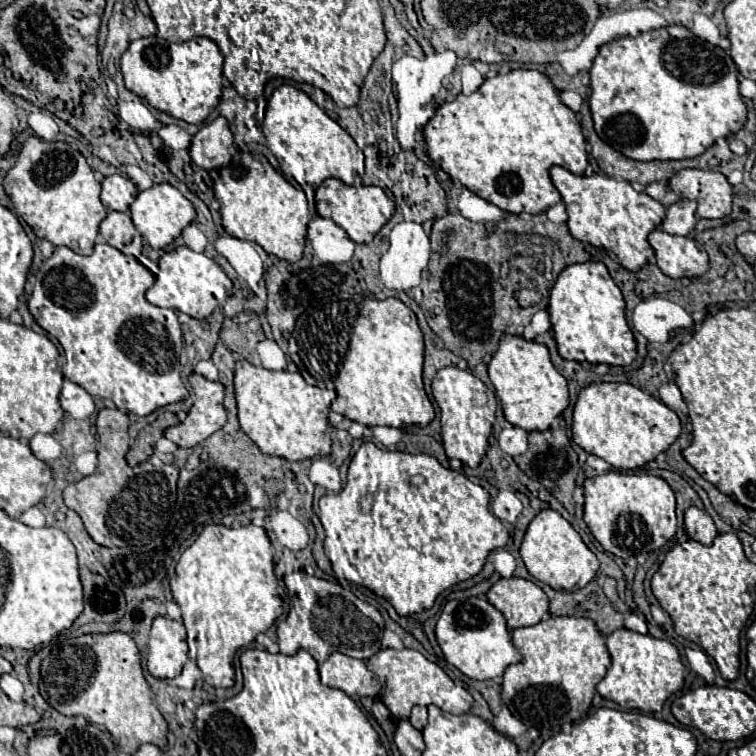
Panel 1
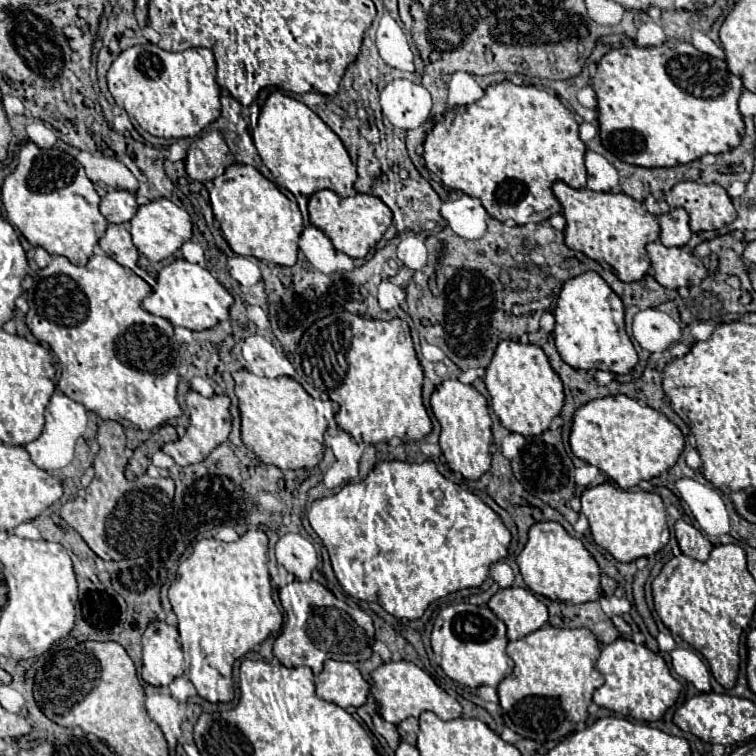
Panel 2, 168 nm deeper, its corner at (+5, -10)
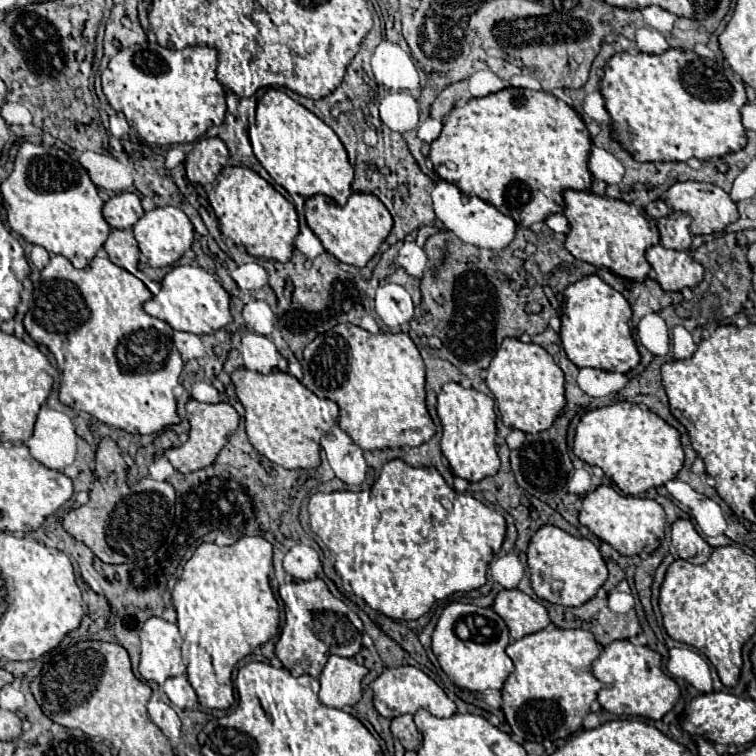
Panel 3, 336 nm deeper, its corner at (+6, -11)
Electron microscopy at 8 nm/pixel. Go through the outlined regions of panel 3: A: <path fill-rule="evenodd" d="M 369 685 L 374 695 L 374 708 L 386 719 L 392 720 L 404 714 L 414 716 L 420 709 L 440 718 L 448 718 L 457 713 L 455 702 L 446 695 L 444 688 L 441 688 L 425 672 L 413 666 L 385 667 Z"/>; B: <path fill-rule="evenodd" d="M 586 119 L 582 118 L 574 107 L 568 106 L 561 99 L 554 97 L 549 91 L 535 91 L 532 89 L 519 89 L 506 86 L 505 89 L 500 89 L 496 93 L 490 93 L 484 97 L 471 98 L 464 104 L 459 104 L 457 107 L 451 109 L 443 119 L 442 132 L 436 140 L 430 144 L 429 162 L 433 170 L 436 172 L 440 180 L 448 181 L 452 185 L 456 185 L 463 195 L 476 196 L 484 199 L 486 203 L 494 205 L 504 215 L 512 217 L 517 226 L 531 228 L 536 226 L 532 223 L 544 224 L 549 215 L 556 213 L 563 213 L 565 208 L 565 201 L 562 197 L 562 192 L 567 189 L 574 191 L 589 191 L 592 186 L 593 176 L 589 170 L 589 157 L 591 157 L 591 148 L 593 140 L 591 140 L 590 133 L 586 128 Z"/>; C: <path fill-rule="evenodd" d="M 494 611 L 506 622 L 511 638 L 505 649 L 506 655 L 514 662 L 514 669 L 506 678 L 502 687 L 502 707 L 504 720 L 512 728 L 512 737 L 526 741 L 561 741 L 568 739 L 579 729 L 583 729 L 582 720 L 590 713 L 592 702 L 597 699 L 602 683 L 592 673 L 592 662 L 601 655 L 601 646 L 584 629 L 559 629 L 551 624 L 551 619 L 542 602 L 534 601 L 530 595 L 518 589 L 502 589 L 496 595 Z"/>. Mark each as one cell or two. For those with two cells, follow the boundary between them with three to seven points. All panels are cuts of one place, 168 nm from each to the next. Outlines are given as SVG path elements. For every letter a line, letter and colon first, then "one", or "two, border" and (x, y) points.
A: one
B: one
C: two, border (551, 626), (531, 632), (511, 640)

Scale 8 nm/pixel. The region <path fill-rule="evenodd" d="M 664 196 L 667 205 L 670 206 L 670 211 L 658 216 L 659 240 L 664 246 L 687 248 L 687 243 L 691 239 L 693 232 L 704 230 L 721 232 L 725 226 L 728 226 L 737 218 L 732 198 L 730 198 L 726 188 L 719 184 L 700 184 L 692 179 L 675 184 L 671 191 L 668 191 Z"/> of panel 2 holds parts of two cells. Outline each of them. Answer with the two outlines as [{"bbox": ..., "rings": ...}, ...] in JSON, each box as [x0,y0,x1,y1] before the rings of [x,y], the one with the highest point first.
[{"bbox":[665,179,737,232],"rings":[[[692,179],[690,181],[679,182],[675,184],[671,191],[665,195],[667,205],[672,208],[683,208],[689,214],[689,226],[692,232],[701,231],[723,231],[725,226],[734,222],[737,218],[737,212],[733,207],[732,198],[726,191],[726,188],[719,184],[700,184],[698,181]]]},{"bbox":[658,208,693,247],"rings":[[[672,208],[666,214],[658,216],[660,242],[668,247],[684,247],[693,234],[689,226],[689,214],[683,208]]]}]

